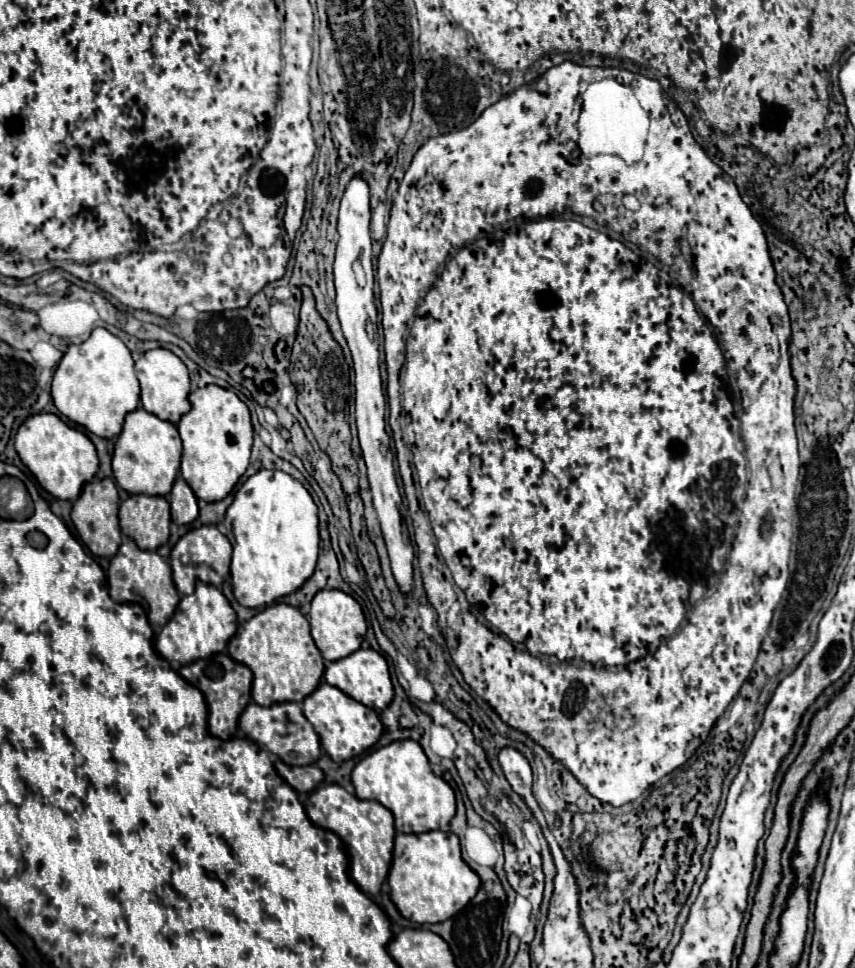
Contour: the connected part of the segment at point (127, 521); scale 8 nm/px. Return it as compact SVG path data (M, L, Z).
M131 495L121 503L119 523L139 549L157 551L169 539L169 503L165 497Z

